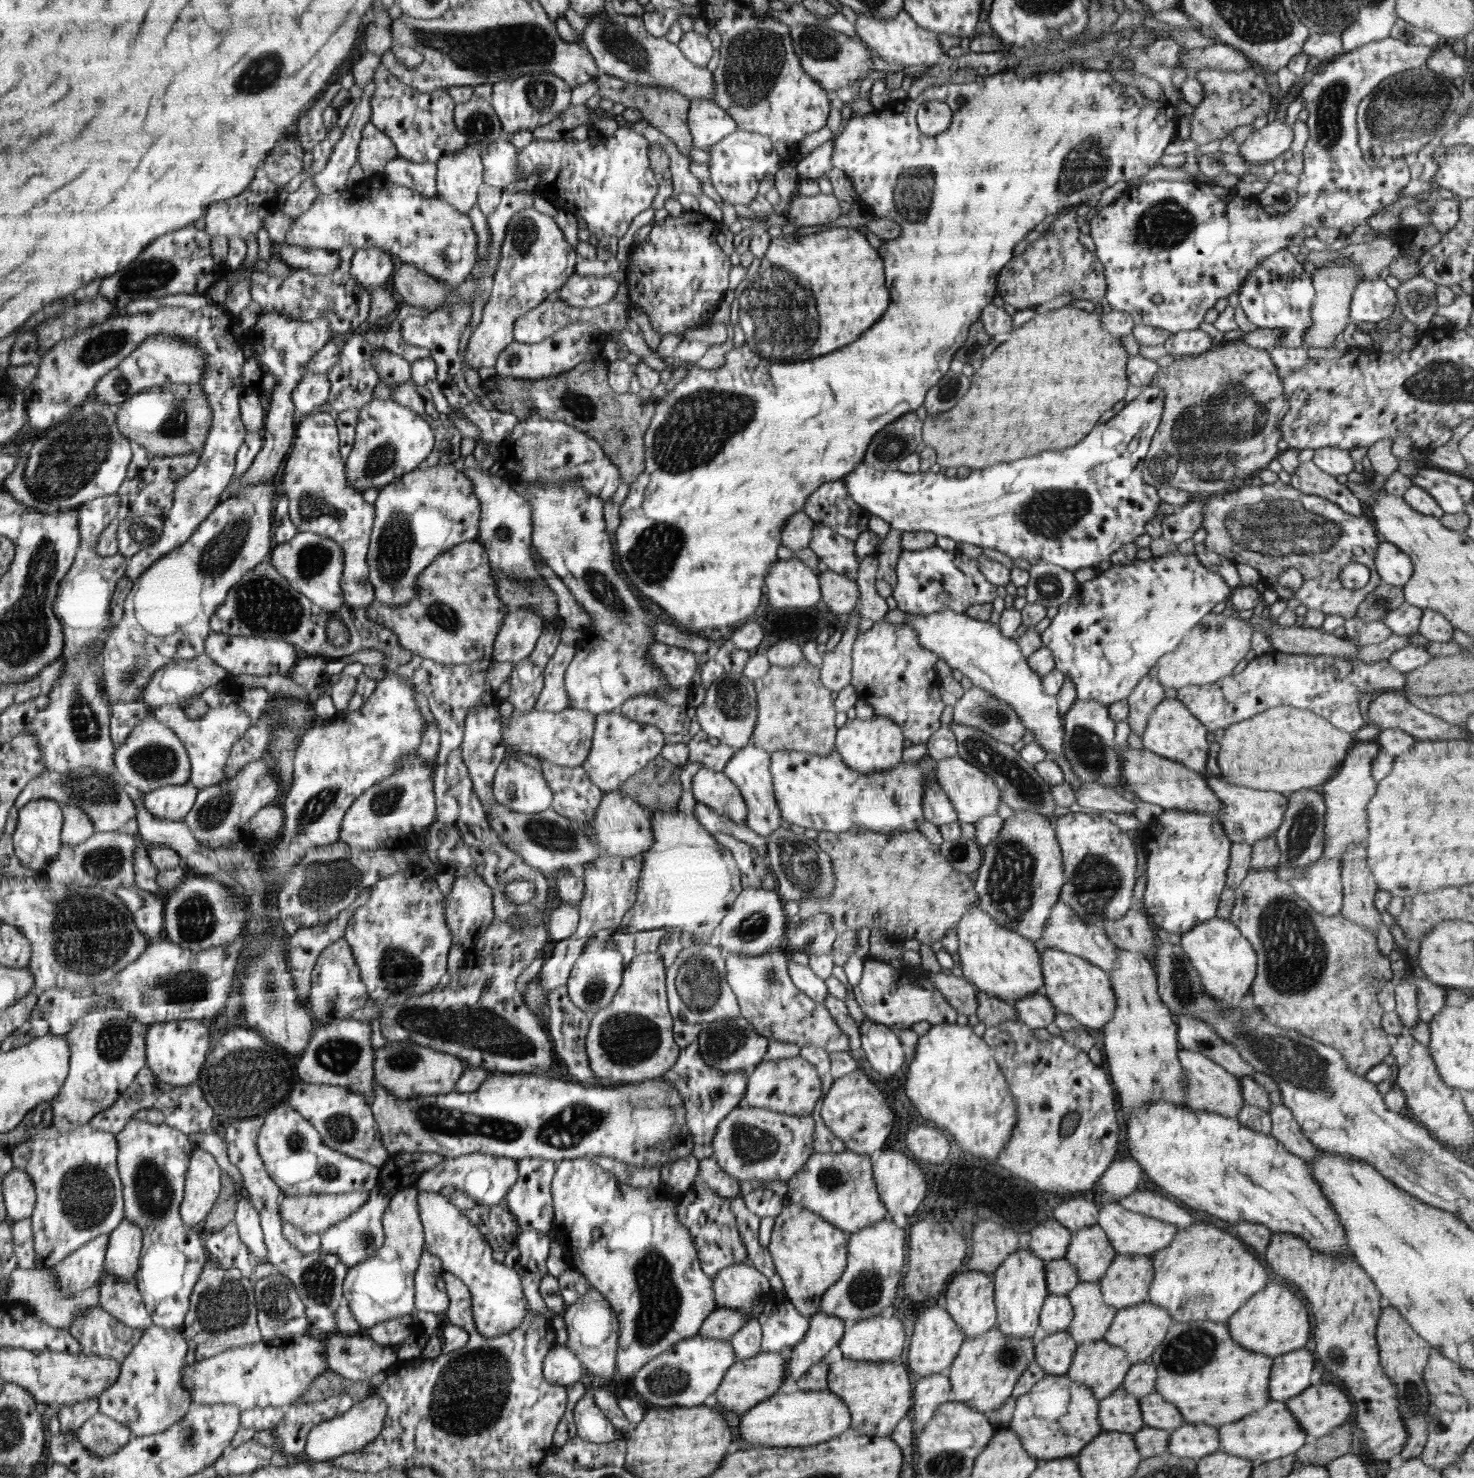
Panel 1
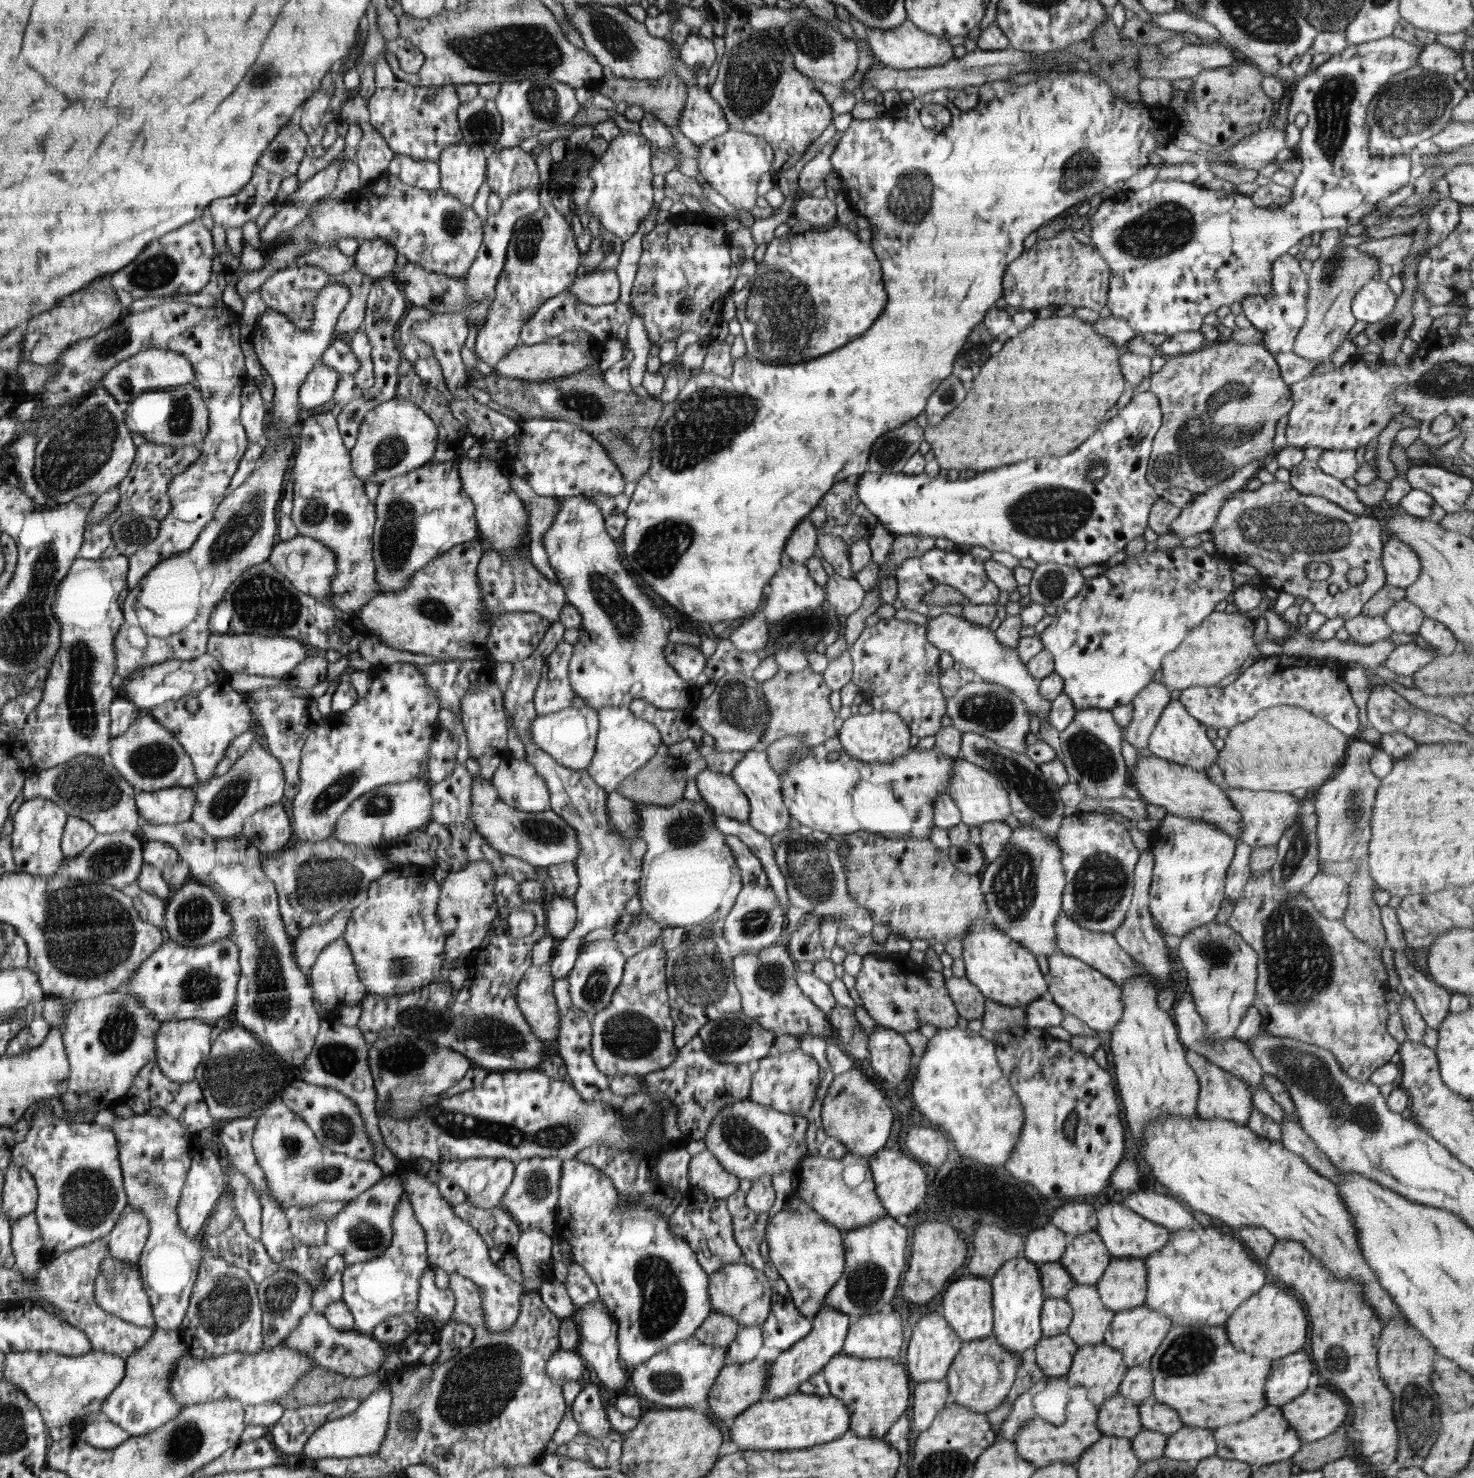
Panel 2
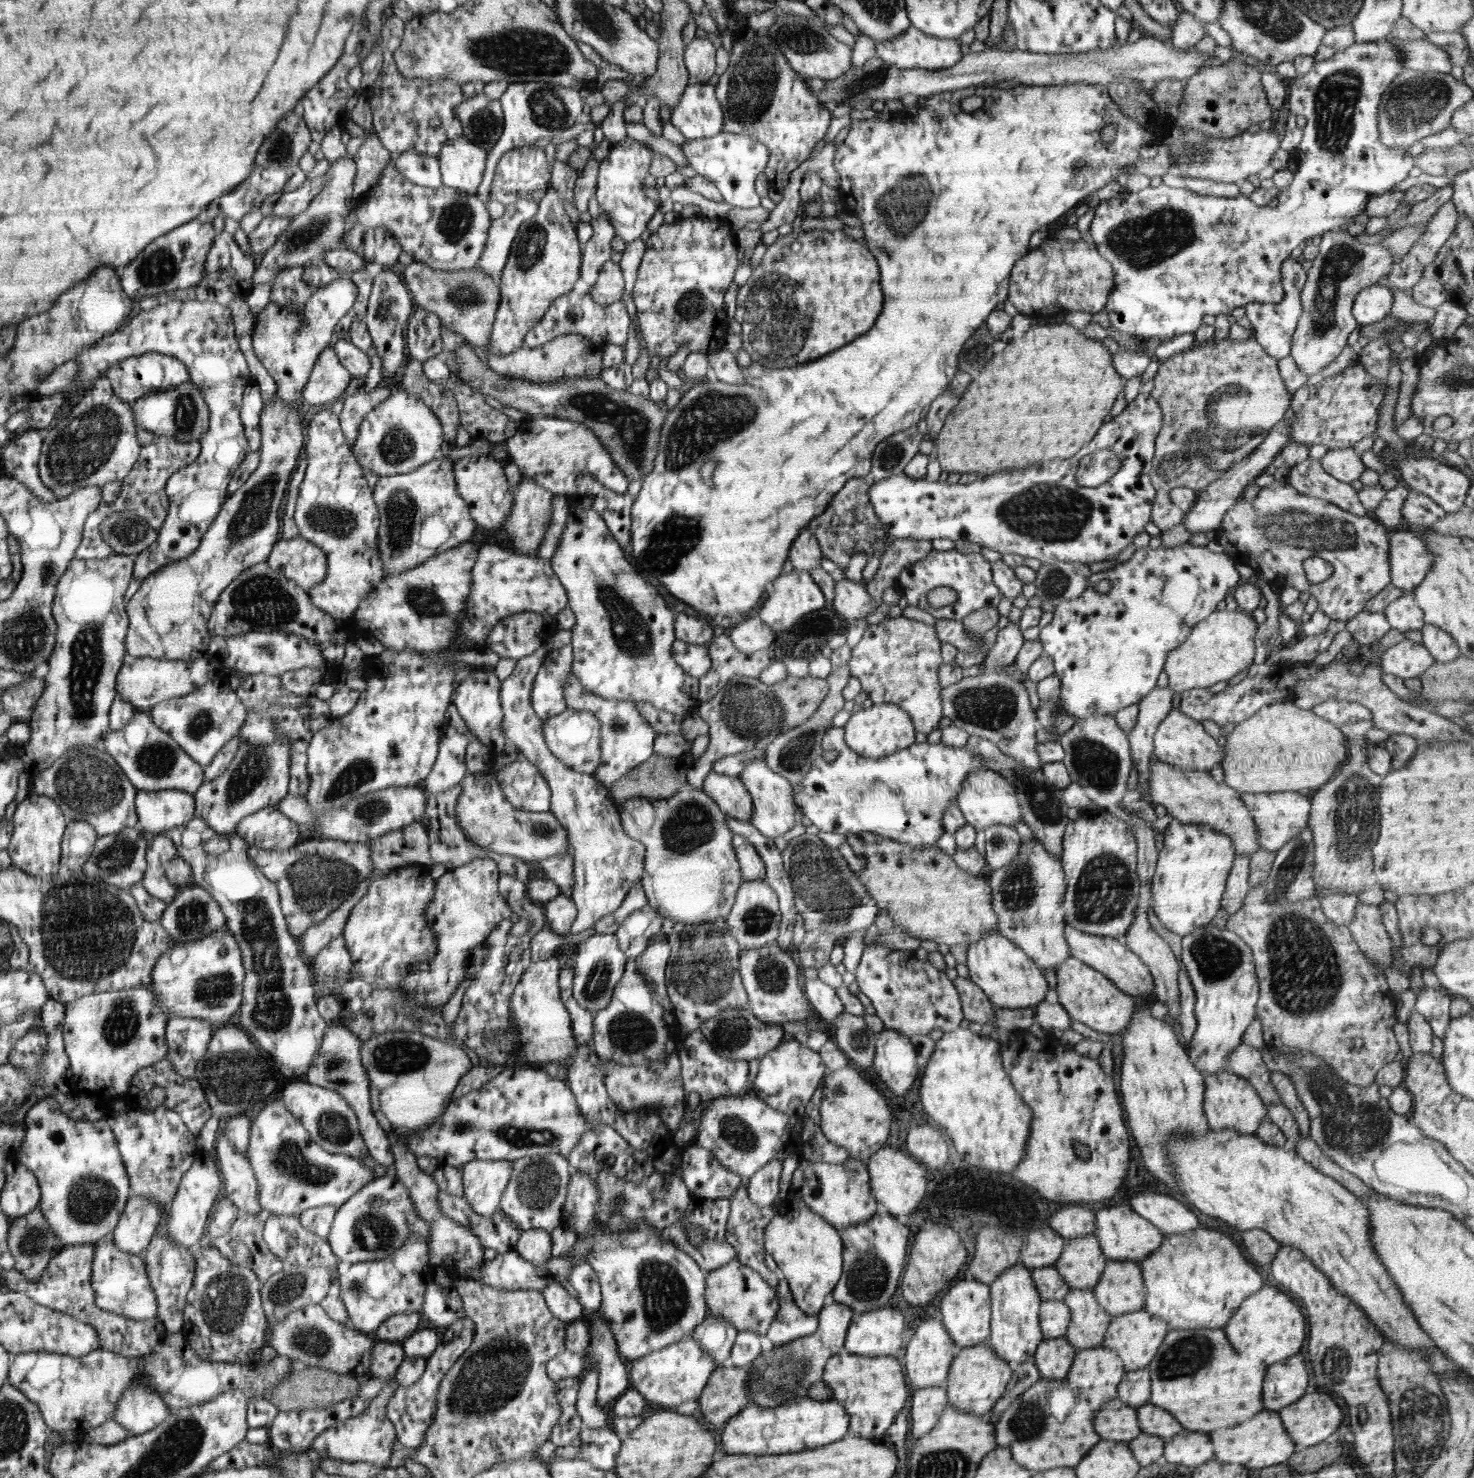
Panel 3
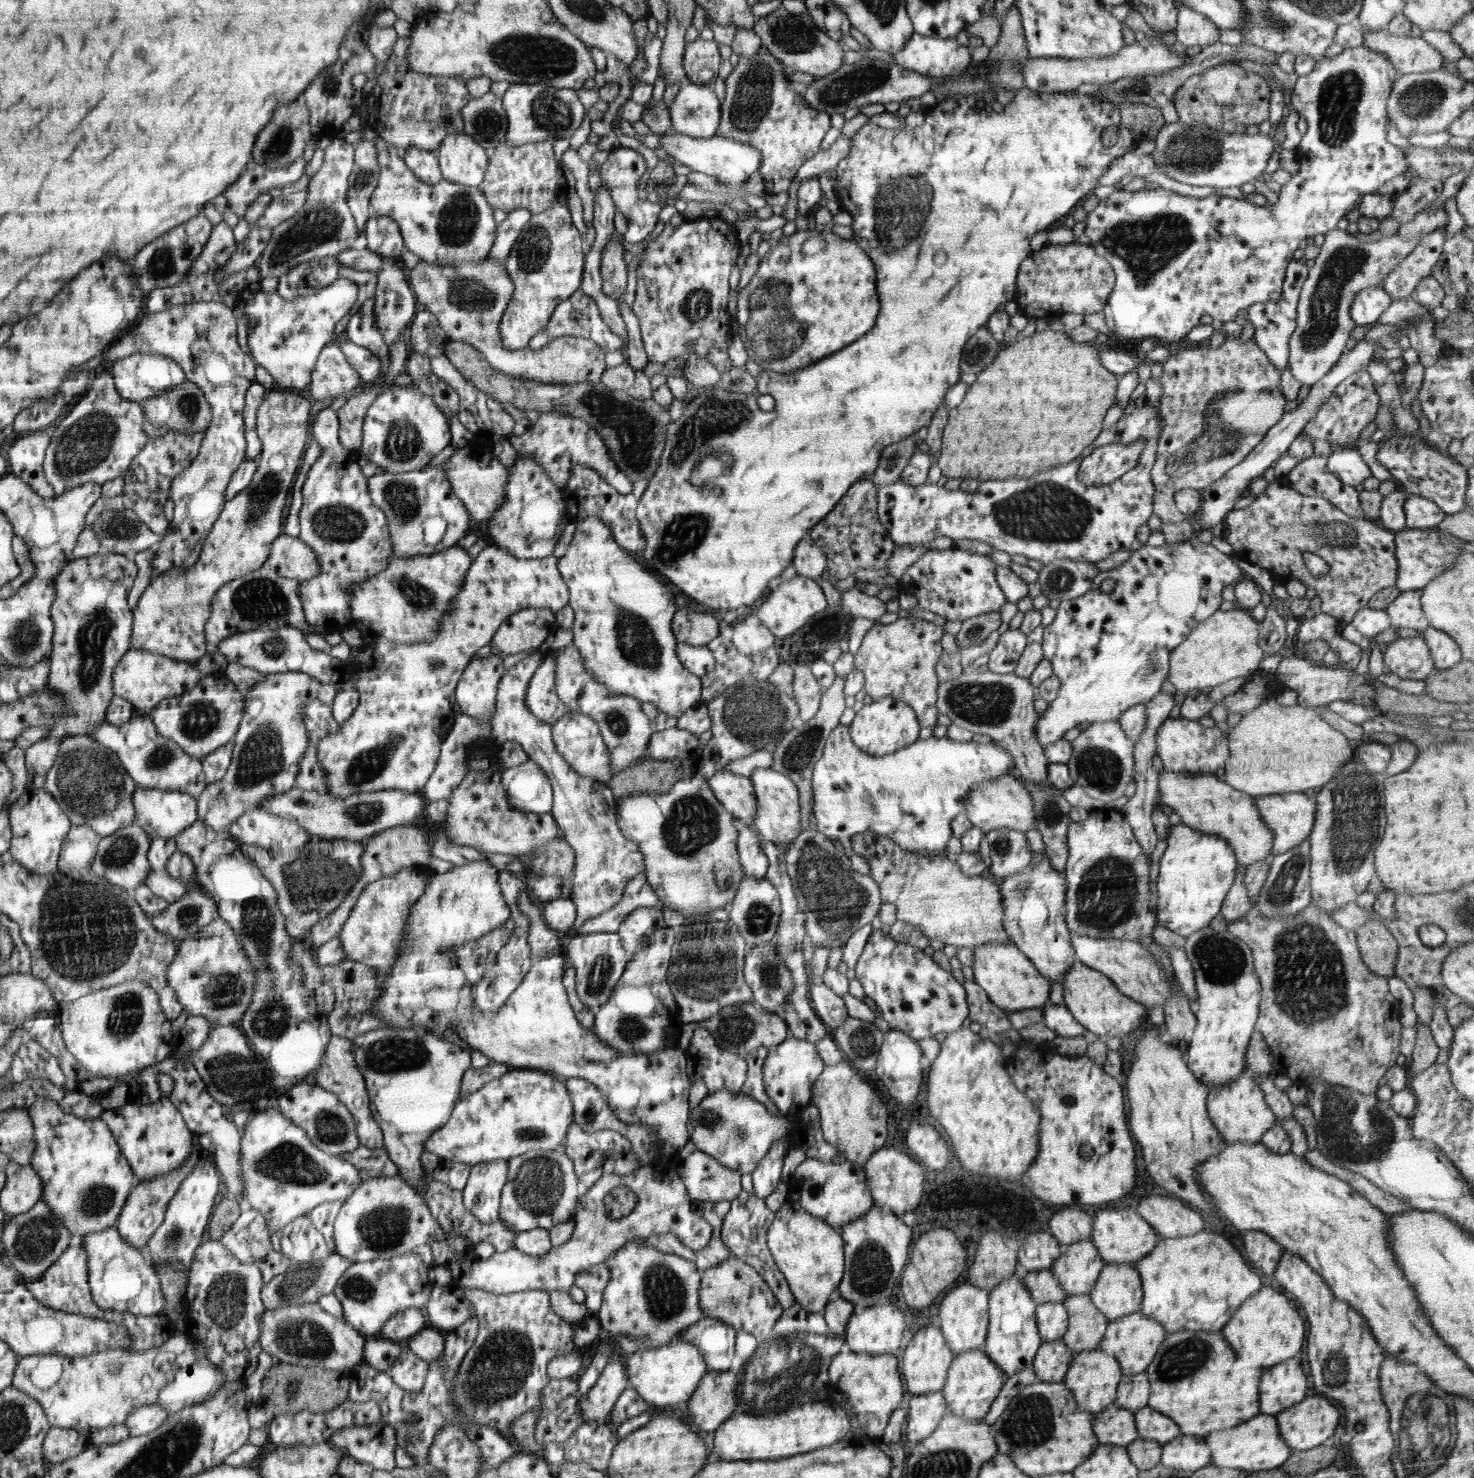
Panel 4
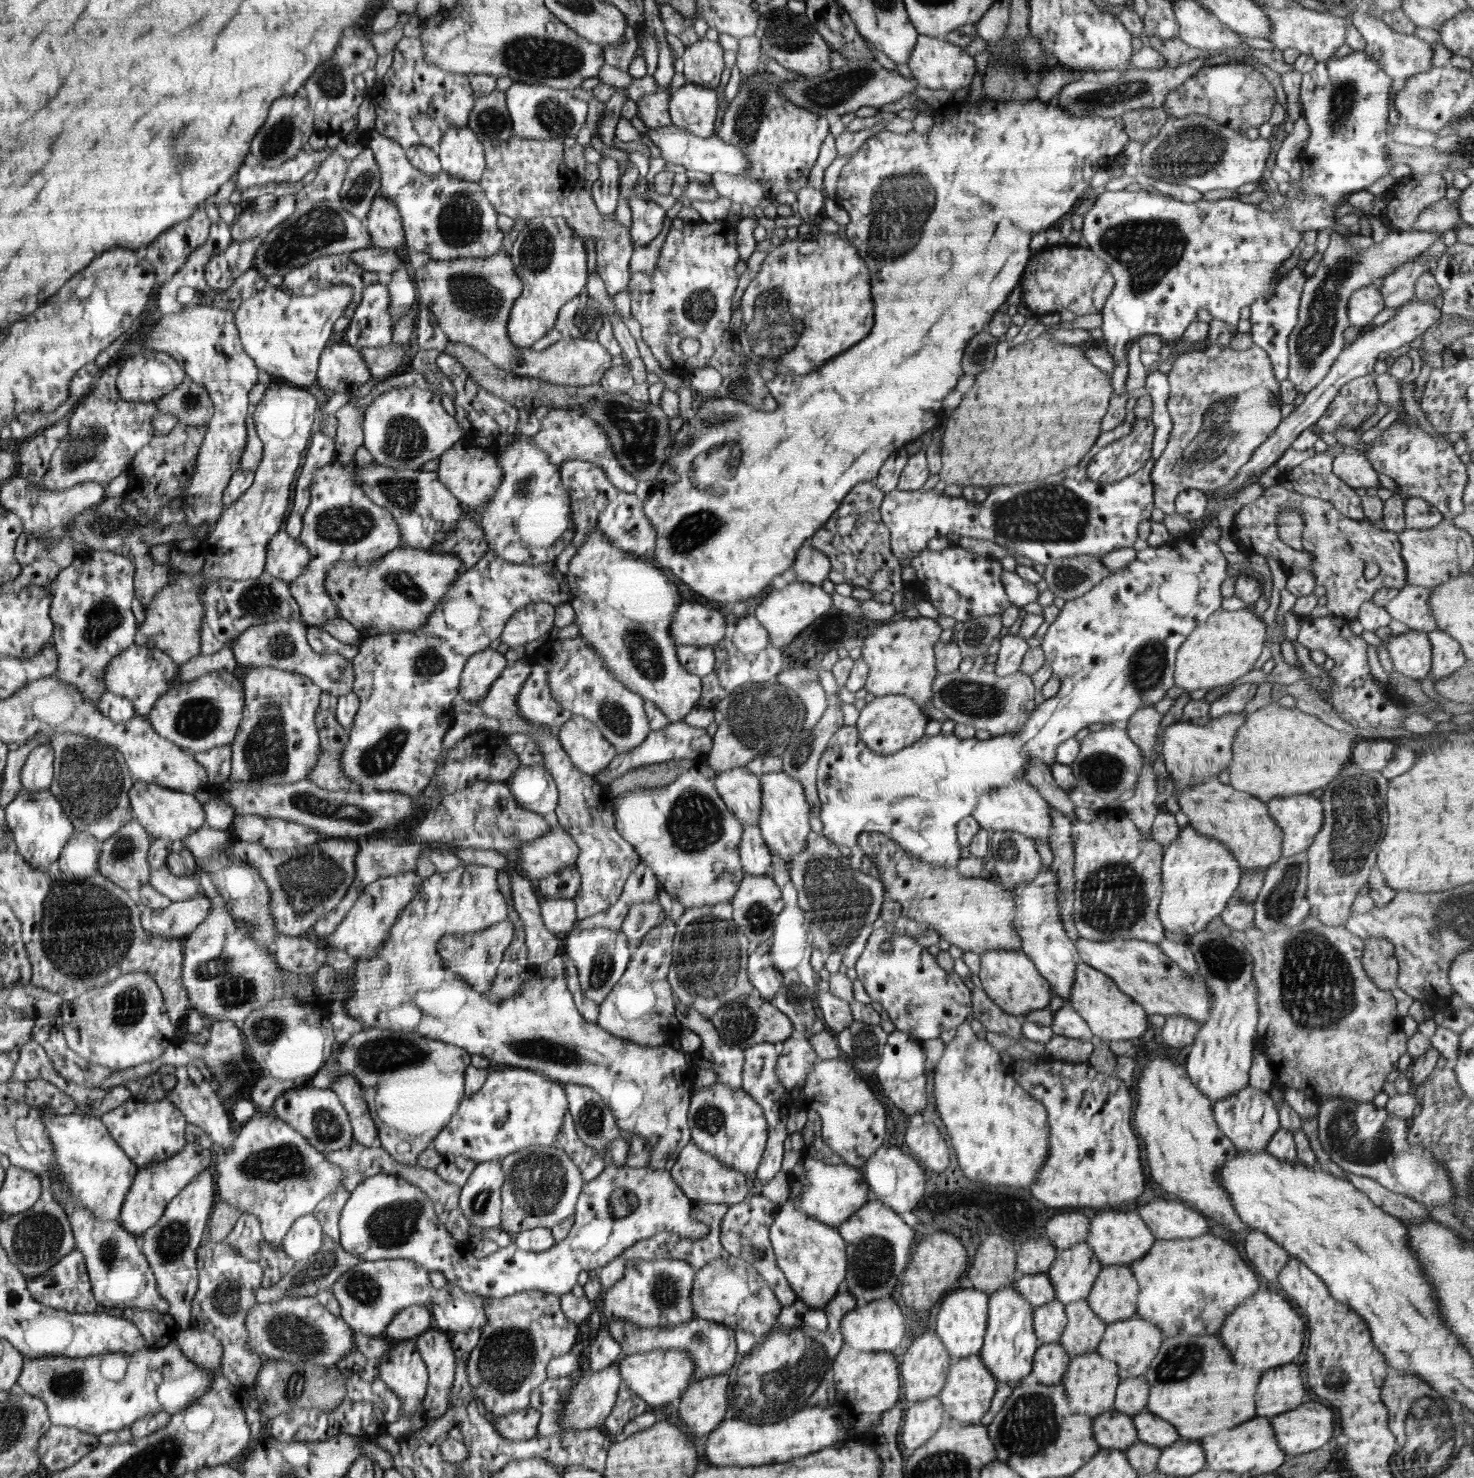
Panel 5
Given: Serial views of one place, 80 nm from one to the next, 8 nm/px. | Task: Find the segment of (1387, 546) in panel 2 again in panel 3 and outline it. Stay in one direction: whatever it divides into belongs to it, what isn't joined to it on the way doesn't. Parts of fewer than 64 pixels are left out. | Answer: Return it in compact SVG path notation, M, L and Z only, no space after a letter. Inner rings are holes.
M1412 530L1390 532L1390 573L1392 585L1402 592L1412 592L1426 578L1434 562L1421 534Z

